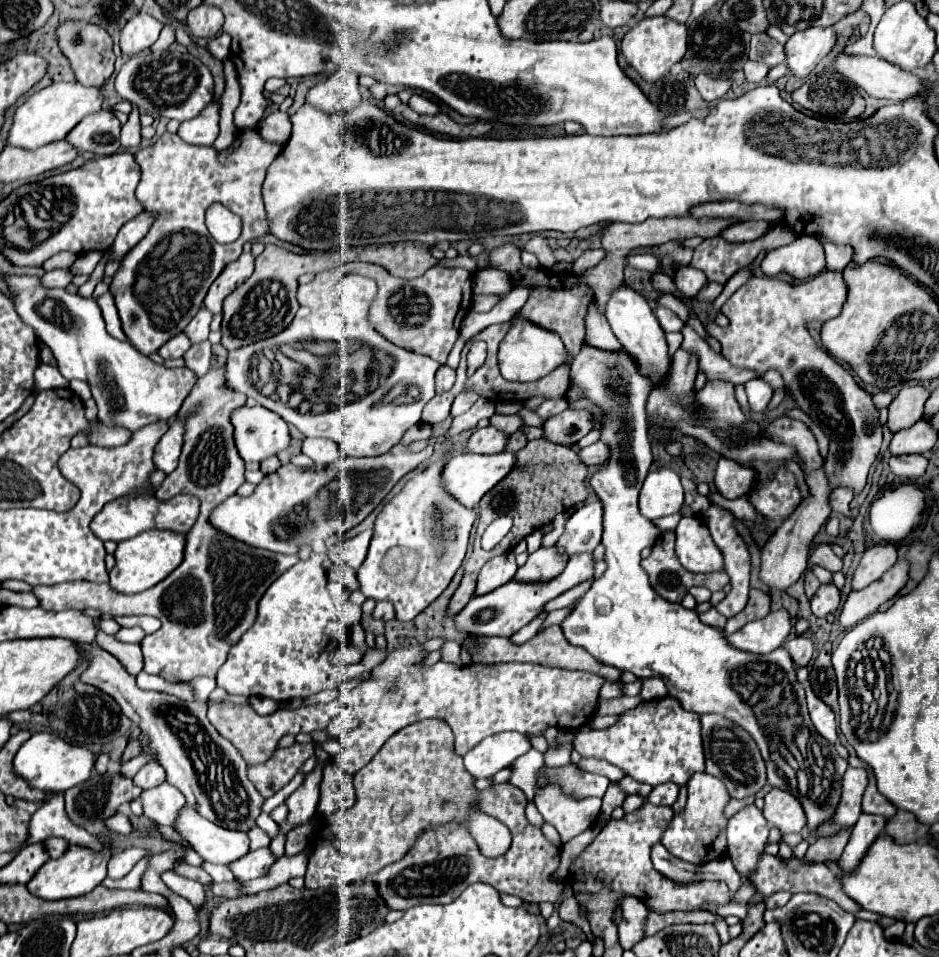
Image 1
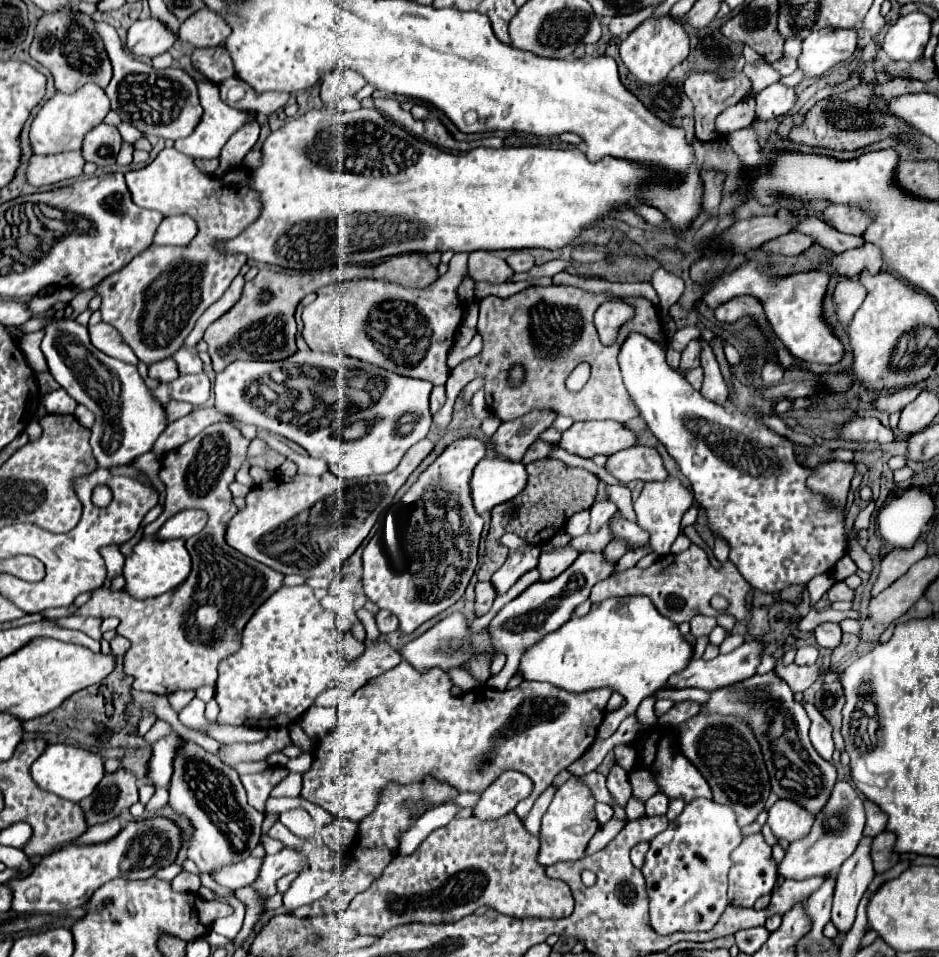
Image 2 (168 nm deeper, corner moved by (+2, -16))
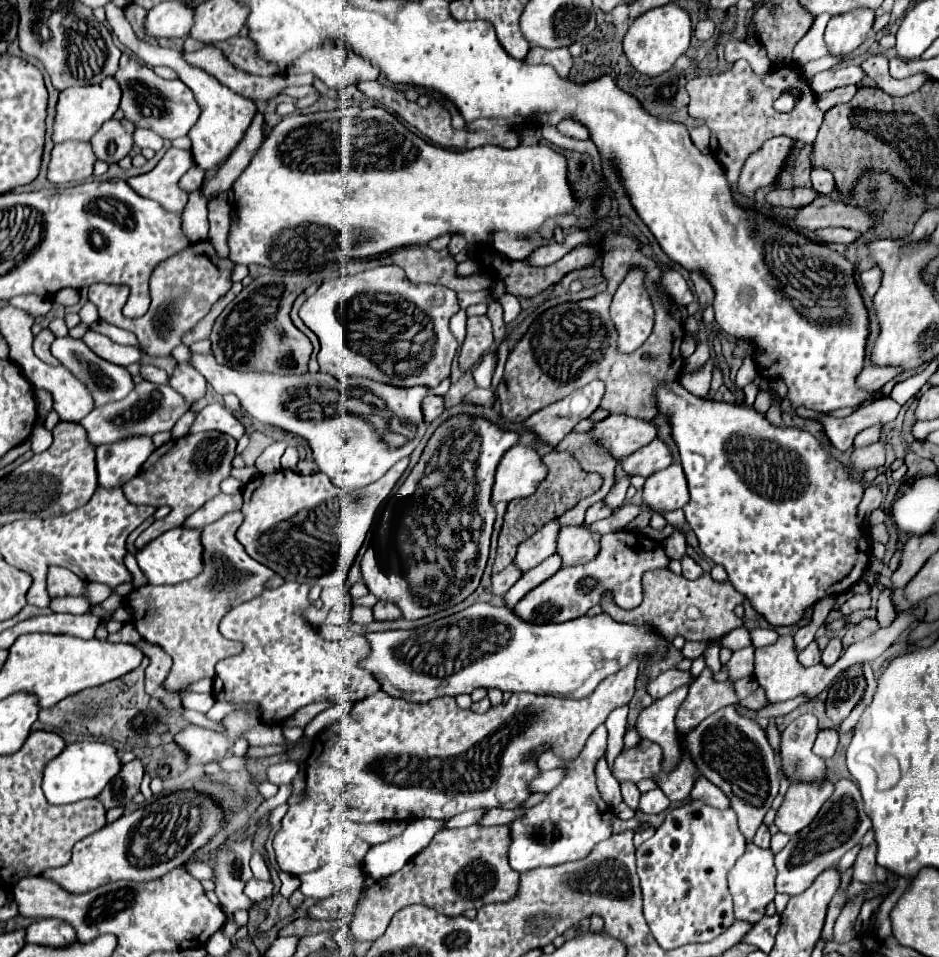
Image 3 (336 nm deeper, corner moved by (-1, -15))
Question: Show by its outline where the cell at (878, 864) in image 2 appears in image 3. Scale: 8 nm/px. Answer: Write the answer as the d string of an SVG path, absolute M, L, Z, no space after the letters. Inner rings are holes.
M876 843L860 849L854 863L854 879L862 883L882 883L888 877L888 869L876 863Z

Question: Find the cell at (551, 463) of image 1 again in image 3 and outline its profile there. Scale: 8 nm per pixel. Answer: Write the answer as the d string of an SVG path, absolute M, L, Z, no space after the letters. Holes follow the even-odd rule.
M548 453L542 459L544 459L544 465L548 467L548 475L540 483L536 493L532 493L530 497L524 497L524 499L514 499L512 503L508 503L508 509L506 509L506 515L504 515L504 525L502 525L502 531L500 531L500 537L498 537L498 553L496 553L492 573L500 573L502 569L506 569L512 563L518 543L526 541L544 523L564 515L582 497L594 495L602 487L602 477L596 475L596 473L580 471L578 461L570 453Z

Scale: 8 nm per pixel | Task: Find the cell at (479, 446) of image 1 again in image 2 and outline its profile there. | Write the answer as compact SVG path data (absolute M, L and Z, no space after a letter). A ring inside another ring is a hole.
M545 408L545 410L533 410L511 422L503 422L491 438L497 456L505 456L505 460L521 462L529 446L537 442L547 428L553 426L557 416L559 412Z

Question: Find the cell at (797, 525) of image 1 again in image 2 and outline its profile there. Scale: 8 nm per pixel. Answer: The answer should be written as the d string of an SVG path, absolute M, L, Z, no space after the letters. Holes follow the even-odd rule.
M841 460L827 462L815 468L815 472L807 480L807 486L813 492L819 492L827 498L835 498L833 506L845 506L853 474L855 474L855 462L841 462Z

